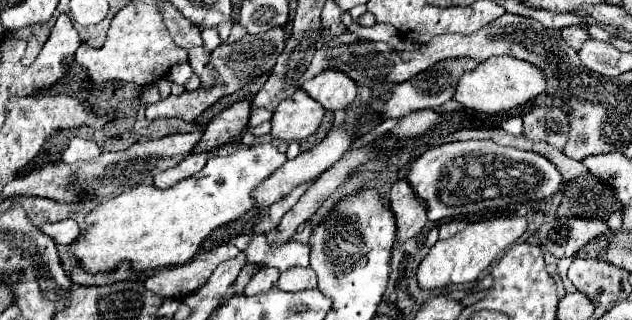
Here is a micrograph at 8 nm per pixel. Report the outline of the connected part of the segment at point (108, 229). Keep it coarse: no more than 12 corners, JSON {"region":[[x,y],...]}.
{"region":[[211,155],[169,189],[99,203],[69,255],[87,273],[183,265],[253,209],[285,155]]}

